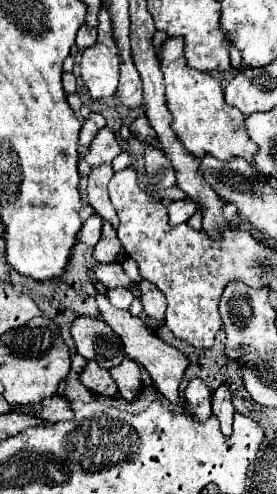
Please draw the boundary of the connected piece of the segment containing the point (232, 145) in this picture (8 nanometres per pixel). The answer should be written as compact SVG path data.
M169 37L161 49L159 49L159 63L165 77L165 101L167 109L173 117L173 131L183 143L183 147L193 155L213 155L221 161L229 157L243 157L251 161L255 153L255 143L247 137L245 131L245 115L237 109L229 107L223 99L223 89L219 81L209 75L195 69L189 69L185 65L183 57L183 39L181 37Z

